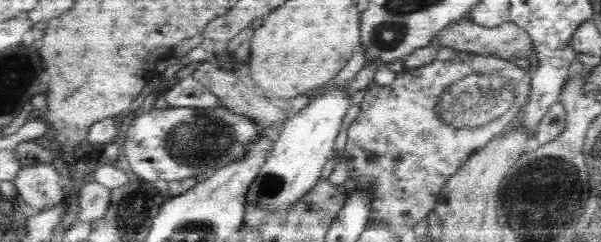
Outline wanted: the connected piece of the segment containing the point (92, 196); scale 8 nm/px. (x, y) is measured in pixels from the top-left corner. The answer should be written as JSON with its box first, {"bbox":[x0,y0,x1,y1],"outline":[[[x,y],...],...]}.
{"bbox":[77,180,112,222],"outline":[[[95,180],[87,182],[80,190],[79,212],[77,221],[95,222],[106,214],[110,203],[112,189]]]}

